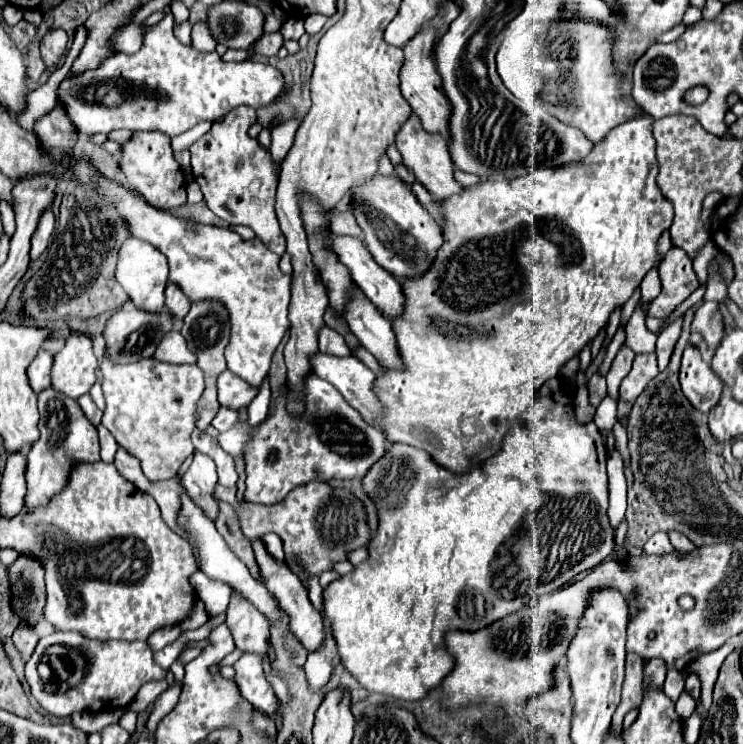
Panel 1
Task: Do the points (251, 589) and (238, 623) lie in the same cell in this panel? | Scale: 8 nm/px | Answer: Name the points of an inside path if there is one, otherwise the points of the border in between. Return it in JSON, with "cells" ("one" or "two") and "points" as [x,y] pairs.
{"cells":"two","points":[[231,590],[239,591],[240,595],[244,596],[244,599],[250,600],[256,606],[256,609],[259,609],[270,620],[270,623]]}

